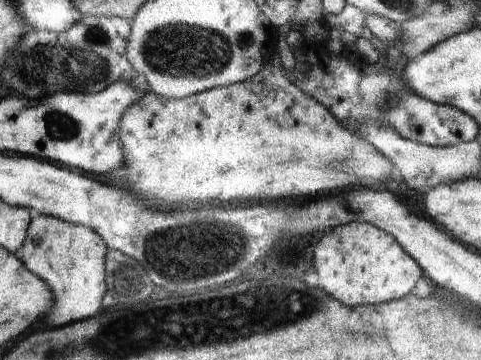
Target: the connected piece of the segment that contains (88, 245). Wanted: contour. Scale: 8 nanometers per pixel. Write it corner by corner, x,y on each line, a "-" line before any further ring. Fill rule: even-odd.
49,215
33,216
24,244
16,256
53,291
53,309
43,323
49,323
49,327
61,327
97,314
101,309
101,297
107,291
105,253
104,238
93,229

